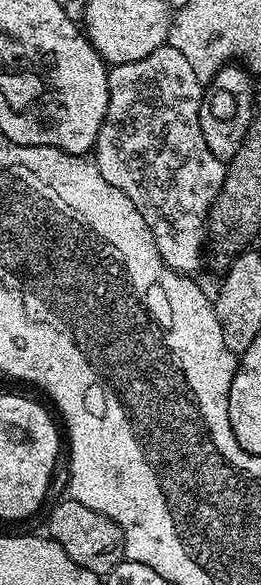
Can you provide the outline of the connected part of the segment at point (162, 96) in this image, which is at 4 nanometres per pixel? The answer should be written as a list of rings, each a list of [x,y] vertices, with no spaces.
[[[168,43],[153,55],[145,55],[145,59],[110,66],[107,90],[109,103],[93,150],[95,166],[113,187],[125,191],[125,195],[133,199],[133,207],[137,207],[141,219],[145,219],[155,236],[159,254],[166,265],[177,273],[194,274],[199,265],[199,244],[205,241],[207,213],[227,174],[227,165],[209,151],[209,143],[205,143],[205,135],[201,135],[204,82],[193,75],[193,67],[189,67],[185,55]]]

